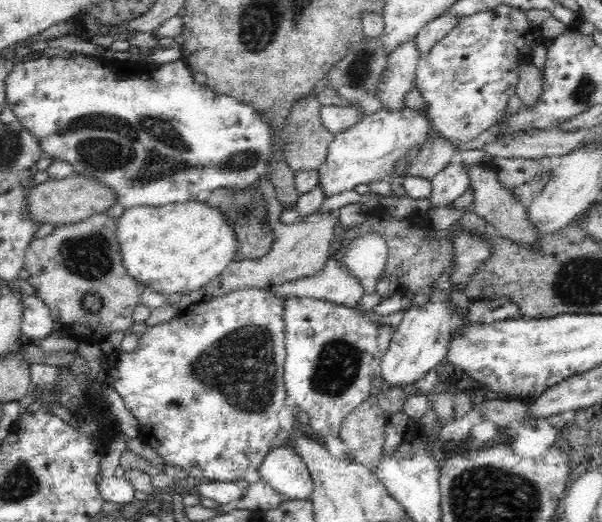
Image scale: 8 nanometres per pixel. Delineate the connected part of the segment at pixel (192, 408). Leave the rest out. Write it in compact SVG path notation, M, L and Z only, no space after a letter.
M240 289L226 293L210 301L196 306L194 310L188 310L186 314L176 315L169 322L159 326L150 327L139 340L138 346L132 352L122 352L106 355L105 370L106 382L114 387L114 390L122 398L126 408L136 417L139 424L138 437L144 444L150 445L162 458L166 465L180 466L190 472L190 476L201 478L209 482L230 482L236 478L244 478L248 472L256 470L268 453L268 445L280 429L278 412L284 406L287 397L283 382L283 366L286 356L283 312L287 296L274 296L268 289Z

